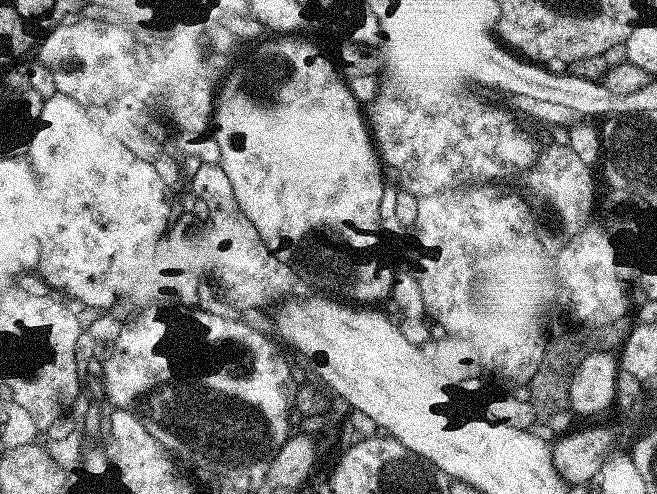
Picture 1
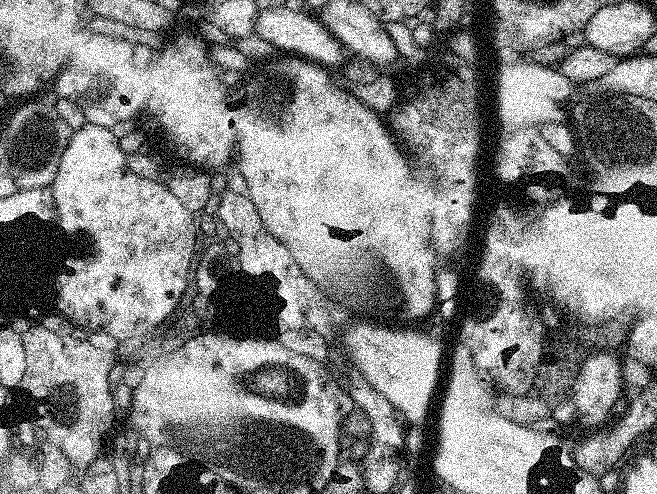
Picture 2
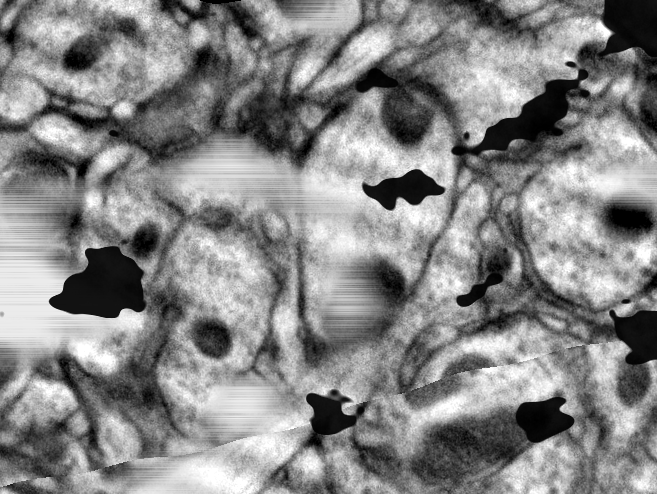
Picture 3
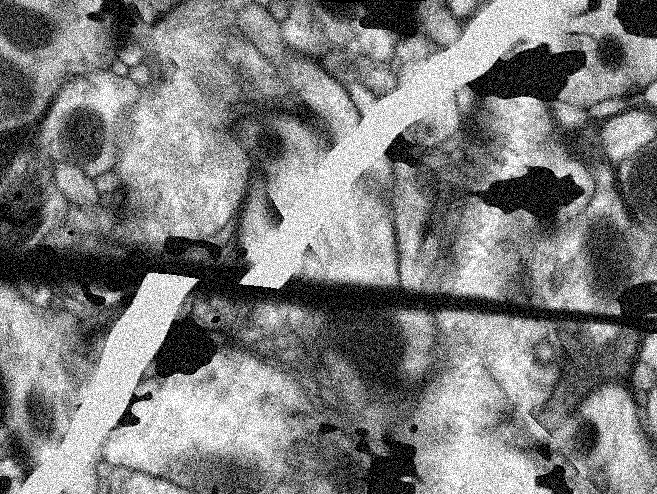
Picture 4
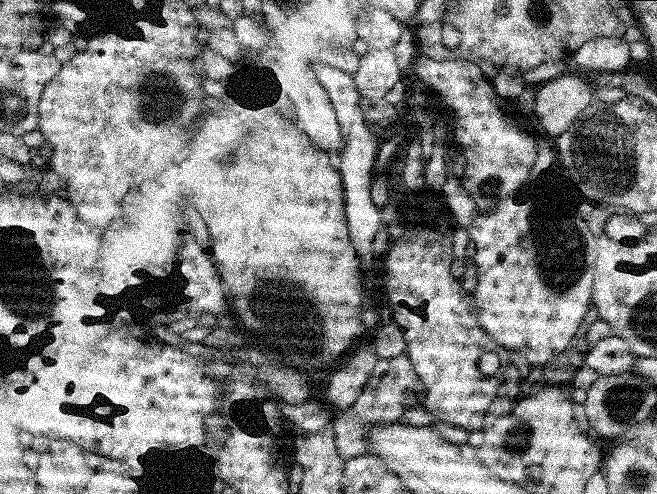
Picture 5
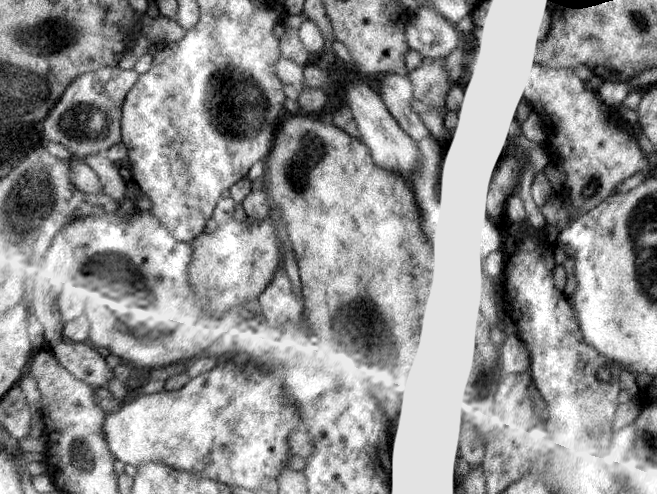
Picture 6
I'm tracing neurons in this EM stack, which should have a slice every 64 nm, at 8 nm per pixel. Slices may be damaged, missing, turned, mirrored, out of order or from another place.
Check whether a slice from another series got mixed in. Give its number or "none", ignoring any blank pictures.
none

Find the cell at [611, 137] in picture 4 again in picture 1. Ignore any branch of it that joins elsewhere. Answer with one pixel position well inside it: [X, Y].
[626, 78]

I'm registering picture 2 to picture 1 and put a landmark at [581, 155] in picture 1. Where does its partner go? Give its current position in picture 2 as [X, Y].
[550, 143]

